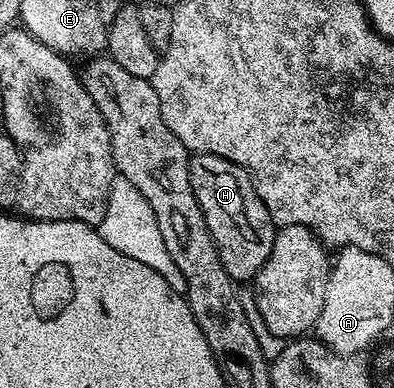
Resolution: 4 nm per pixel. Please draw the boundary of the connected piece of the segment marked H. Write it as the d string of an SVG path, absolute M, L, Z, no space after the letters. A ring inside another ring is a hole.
M200 152L191 156L191 185L225 270L236 282L254 281L273 250L277 231L265 202L261 202L257 194L255 181L241 166L220 156Z

